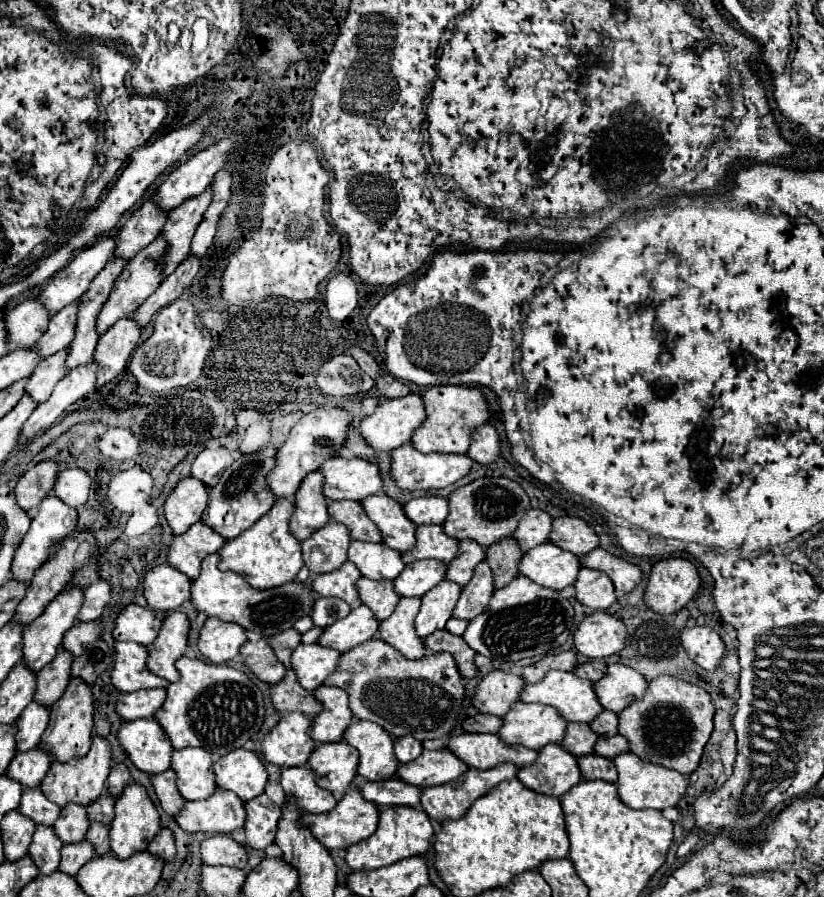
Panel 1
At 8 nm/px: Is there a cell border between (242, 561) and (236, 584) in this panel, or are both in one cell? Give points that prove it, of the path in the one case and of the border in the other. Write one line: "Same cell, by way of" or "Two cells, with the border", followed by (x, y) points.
Two cells, with the border (218, 553), (220, 554), (219, 568), (242, 574), (245, 580), (247, 580), (248, 585), (251, 585), (253, 588), (266, 590), (296, 580)

